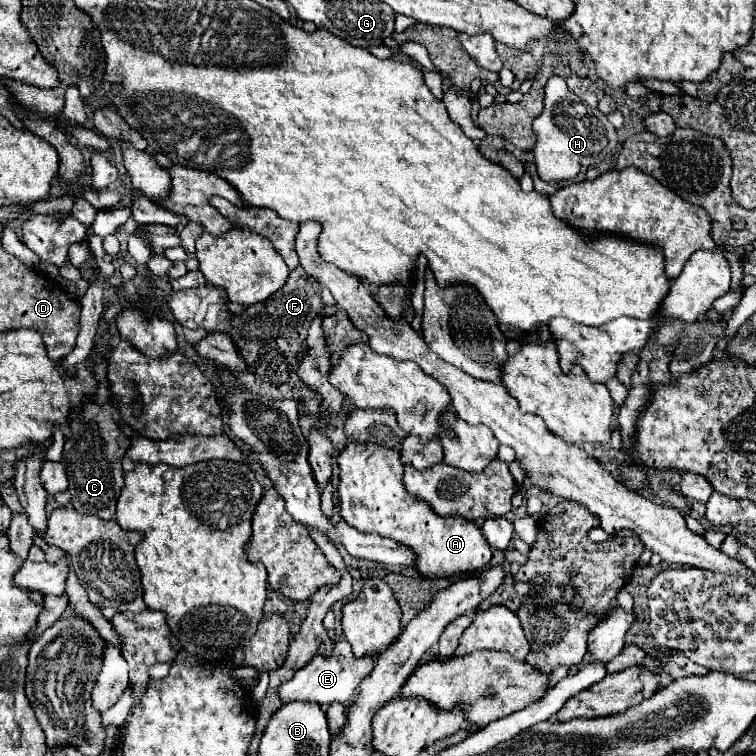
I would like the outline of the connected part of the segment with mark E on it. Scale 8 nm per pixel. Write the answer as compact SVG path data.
M342 639L334 645L334 651L332 651L330 659L324 659L322 655L316 655L308 665L298 669L296 675L288 683L282 683L280 685L280 699L282 699L282 703L298 701L298 699L300 701L314 701L318 705L330 705L334 701L346 703L346 701L352 699L360 681L372 671L372 665L374 665L372 655L354 657L346 639Z

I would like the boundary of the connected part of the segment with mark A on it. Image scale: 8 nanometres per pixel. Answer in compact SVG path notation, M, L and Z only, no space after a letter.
M348 439L336 463L340 467L338 495L342 519L362 533L378 533L412 547L418 553L418 571L422 575L448 577L462 571L476 571L490 563L492 549L476 523L464 517L440 517L428 503L408 495L402 483L404 465L400 451Z

